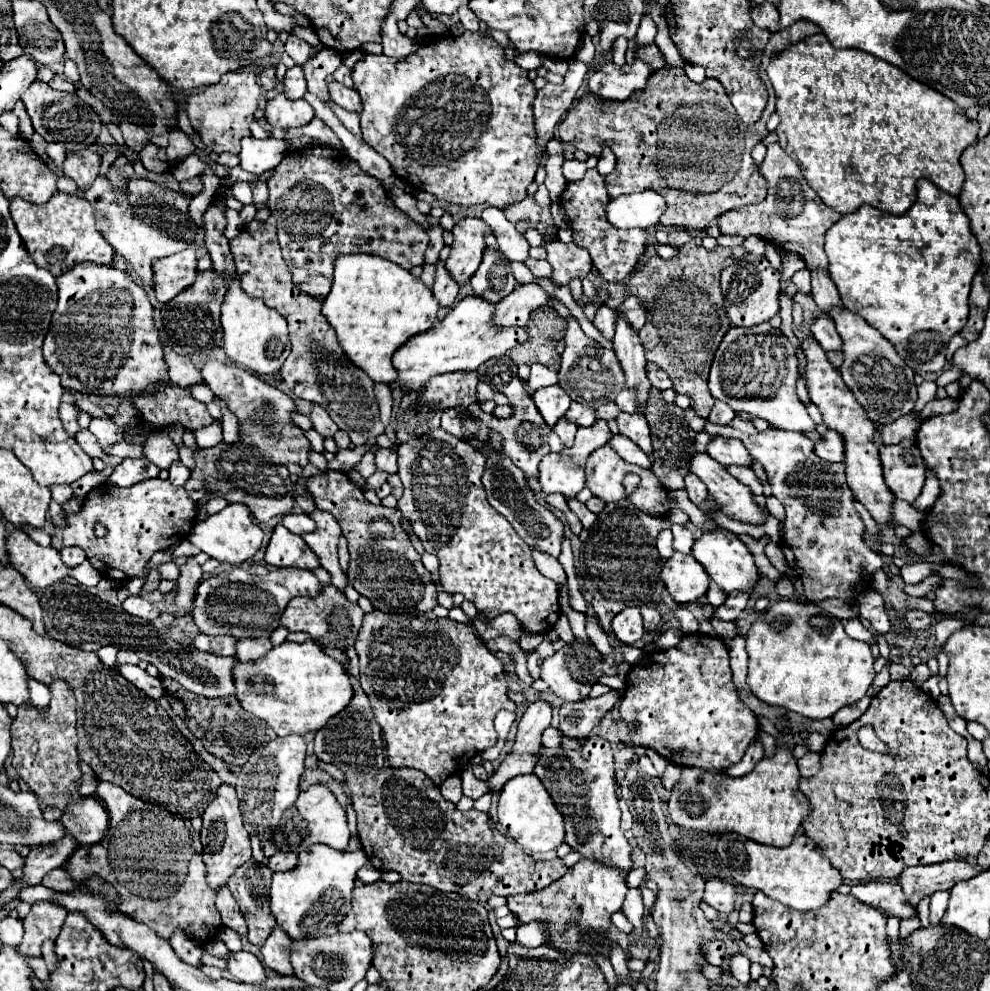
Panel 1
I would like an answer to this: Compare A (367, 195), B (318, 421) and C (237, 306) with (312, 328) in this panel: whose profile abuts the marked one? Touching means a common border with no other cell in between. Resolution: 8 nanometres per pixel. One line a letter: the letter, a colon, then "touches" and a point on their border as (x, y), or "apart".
A: touches (289, 269)
B: touches (327, 413)
C: touches (275, 310)

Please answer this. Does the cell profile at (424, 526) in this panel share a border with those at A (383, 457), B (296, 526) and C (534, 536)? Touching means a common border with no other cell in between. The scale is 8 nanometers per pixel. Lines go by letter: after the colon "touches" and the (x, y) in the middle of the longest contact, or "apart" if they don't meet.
A: touches (396, 461)
B: apart
C: touches (497, 510)

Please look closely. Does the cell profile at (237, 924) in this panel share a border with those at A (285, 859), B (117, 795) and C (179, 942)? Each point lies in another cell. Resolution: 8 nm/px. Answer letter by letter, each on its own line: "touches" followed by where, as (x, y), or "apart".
A: apart
B: touches (217, 907)
C: apart

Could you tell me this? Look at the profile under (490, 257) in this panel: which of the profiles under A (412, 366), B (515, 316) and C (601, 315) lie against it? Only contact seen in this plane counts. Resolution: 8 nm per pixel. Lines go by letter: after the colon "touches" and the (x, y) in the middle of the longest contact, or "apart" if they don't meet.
A: touches (484, 298)
B: touches (507, 295)
C: apart

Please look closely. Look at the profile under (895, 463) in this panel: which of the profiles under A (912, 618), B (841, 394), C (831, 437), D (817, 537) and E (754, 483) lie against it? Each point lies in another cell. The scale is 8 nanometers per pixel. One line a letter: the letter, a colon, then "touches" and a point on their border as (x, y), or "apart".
A: apart
B: touches (882, 473)
C: apart
D: apart
E: apart

